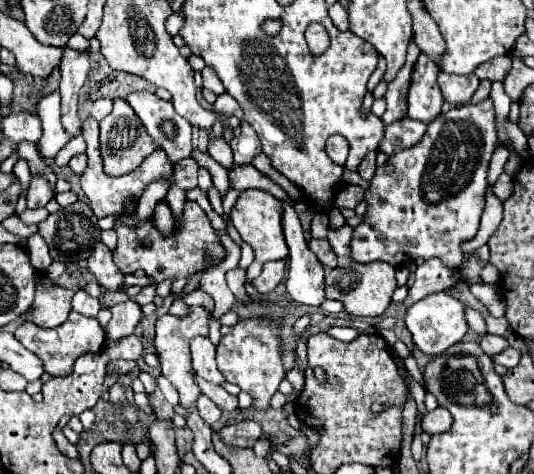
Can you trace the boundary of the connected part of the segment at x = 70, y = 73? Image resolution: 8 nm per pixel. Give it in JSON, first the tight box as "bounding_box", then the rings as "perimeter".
{"bounding_box":[60,48,90,136],"perimeter":[[[64,48],[64,60],[60,62],[60,96],[62,96],[62,126],[70,136],[78,136],[80,120],[76,114],[78,90],[88,78],[90,72],[90,52],[78,52],[72,48]]]}

